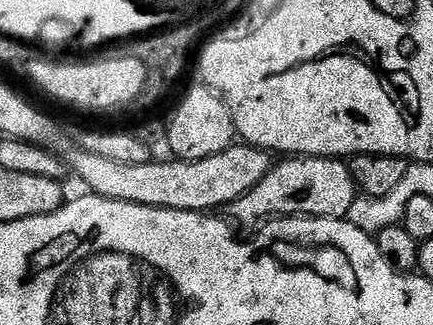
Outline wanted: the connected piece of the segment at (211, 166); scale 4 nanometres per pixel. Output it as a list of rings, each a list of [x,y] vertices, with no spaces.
[[[233,143],[225,151],[209,159],[196,161],[158,161],[130,165],[117,163],[117,159],[105,159],[93,155],[81,147],[74,147],[65,153],[65,160],[72,174],[76,173],[90,192],[97,197],[108,197],[114,201],[124,201],[158,209],[176,209],[190,213],[207,213],[229,207],[241,195],[253,191],[261,179],[273,168],[272,154],[246,143]]]

